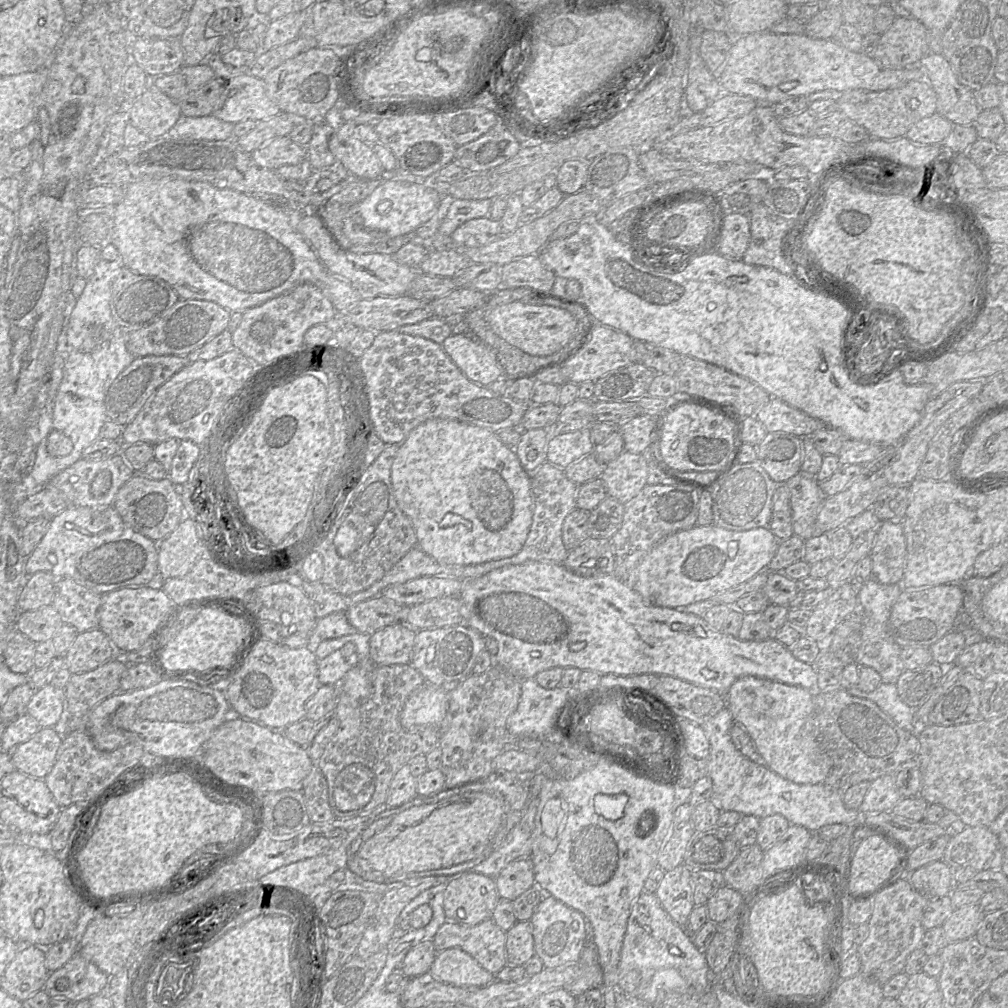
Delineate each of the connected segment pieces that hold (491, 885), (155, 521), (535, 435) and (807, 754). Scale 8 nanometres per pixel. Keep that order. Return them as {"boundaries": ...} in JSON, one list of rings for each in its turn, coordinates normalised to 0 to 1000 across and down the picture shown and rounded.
{"boundaries":[[[[461,864],[450,869],[455,870],[444,875],[440,885],[439,899],[442,913],[471,919],[483,912],[487,912],[490,902],[496,893],[491,871]]],[[[140,468],[134,469],[118,485],[112,502],[124,520],[153,538],[160,538],[186,514],[180,493],[167,472],[160,476],[152,476]]],[[[542,426],[518,428],[511,449],[523,469],[528,469],[543,456]]],[[[737,671],[725,680],[720,695],[728,716],[743,728],[763,763],[791,778],[817,776],[825,755],[811,736],[809,685]]]]}

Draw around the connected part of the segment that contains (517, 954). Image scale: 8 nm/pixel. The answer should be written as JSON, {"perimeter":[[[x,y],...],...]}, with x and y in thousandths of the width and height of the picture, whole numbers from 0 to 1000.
{"perimeter":[[[526,913],[513,914],[502,926],[503,955],[521,959],[530,946],[530,932]]]}

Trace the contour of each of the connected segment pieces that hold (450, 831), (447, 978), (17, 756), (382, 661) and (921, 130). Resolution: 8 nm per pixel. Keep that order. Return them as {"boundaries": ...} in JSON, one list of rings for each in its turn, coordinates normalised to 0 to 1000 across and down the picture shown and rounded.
{"boundaries":[[[[451,781],[447,783],[440,782],[439,784],[423,791],[411,791],[411,793],[408,793],[402,797],[402,804],[392,809],[389,815],[379,825],[370,829],[358,838],[356,844],[348,851],[348,853],[346,853],[346,862],[363,874],[370,874],[373,876],[389,876],[394,874],[386,873],[388,869],[397,869],[407,865],[434,863],[472,852],[477,848],[487,846],[487,841],[485,839],[486,834],[500,814],[501,808],[502,795],[496,787],[455,786],[455,782]]],[[[454,939],[434,945],[426,964],[441,975],[464,981],[483,978],[491,971],[491,967]]],[[[62,721],[41,722],[30,734],[18,739],[11,746],[15,763],[29,768],[33,772],[45,773],[55,757],[58,744],[63,736],[63,731]]],[[[400,619],[381,622],[366,634],[366,651],[374,661],[406,659],[414,625]]],[[[929,111],[905,124],[898,135],[909,143],[936,143],[945,125],[943,120]]]]}

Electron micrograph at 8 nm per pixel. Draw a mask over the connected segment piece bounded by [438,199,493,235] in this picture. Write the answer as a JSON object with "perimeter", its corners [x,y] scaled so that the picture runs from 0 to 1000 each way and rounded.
{"perimeter":[[[450,197],[435,229],[440,233],[447,233],[460,220],[470,216],[483,215],[488,199],[488,197]]]}

